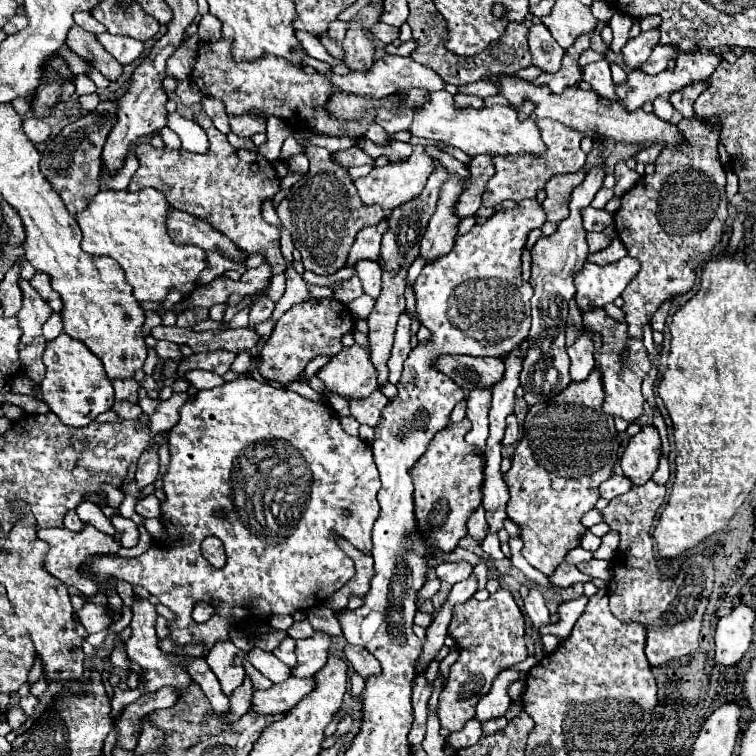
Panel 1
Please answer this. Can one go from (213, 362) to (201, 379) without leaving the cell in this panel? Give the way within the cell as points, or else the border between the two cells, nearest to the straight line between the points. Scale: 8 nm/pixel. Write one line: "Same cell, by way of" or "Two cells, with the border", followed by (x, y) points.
Two cells, with the border (185, 379), (185, 374), (188, 371), (194, 369), (203, 369), (206, 371), (211, 371), (212, 373), (217, 373), (218, 375), (222, 376)

